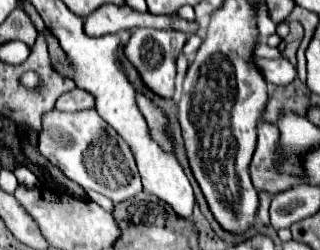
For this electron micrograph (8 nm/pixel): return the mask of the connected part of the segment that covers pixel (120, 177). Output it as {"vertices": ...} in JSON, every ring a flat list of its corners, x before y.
{"vertices":[[52,110,44,116,44,126,40,132,40,154,48,158,56,168,60,168,70,180,78,182,84,190,94,190,120,204,134,194,142,192,140,174,132,156,130,146,120,138,120,134,108,126,96,110,82,110,66,114]]}

